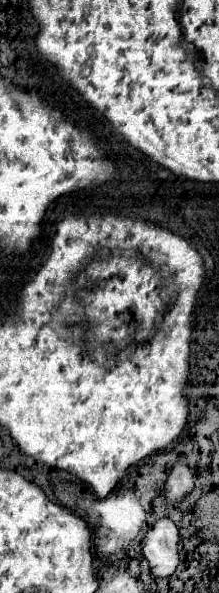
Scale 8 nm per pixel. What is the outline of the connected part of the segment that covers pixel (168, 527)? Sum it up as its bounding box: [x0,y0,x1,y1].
[141,517,179,577]

